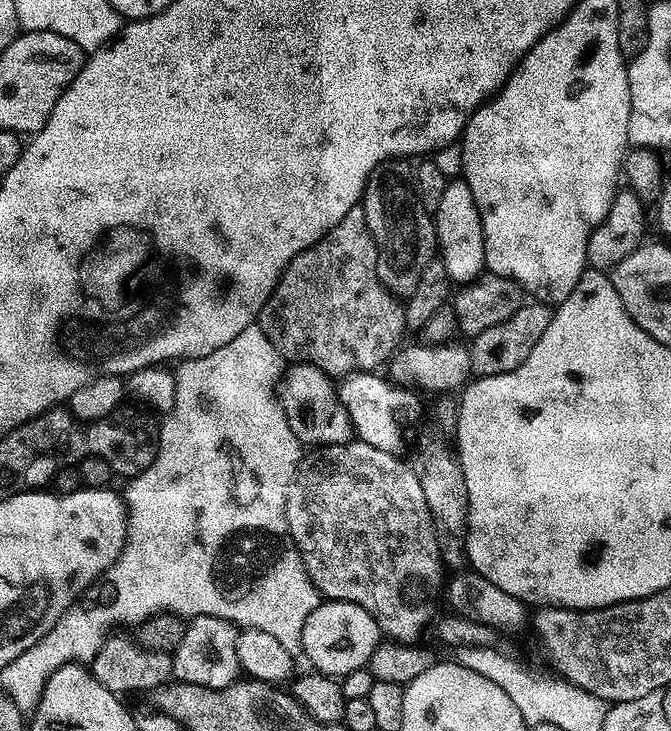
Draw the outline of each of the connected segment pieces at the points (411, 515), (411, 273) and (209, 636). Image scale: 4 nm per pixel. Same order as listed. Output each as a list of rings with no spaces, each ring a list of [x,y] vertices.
[[[351,440],[347,444],[329,444],[315,447],[307,451],[300,459],[299,466],[294,472],[294,477],[287,486],[286,506],[284,507],[285,528],[295,542],[296,551],[300,554],[308,579],[315,585],[321,597],[328,600],[349,601],[351,604],[362,606],[371,614],[383,635],[399,643],[413,643],[428,625],[431,625],[435,617],[436,598],[442,592],[444,577],[442,570],[444,563],[440,558],[440,542],[436,536],[436,528],[433,526],[433,518],[429,506],[426,505],[426,494],[419,485],[418,476],[414,474],[411,463],[403,457],[394,456],[388,451],[370,446],[361,440]]]
[[[407,159],[384,160],[370,174],[362,197],[366,226],[370,226],[370,234],[376,243],[380,284],[397,298],[414,294],[422,270],[426,270],[438,252],[436,222],[416,197],[415,187],[410,183],[413,172],[413,165]]]
[[[194,616],[184,625],[182,642],[172,653],[172,674],[183,684],[203,688],[230,686],[241,675],[242,669],[236,653],[237,625],[217,616]]]

